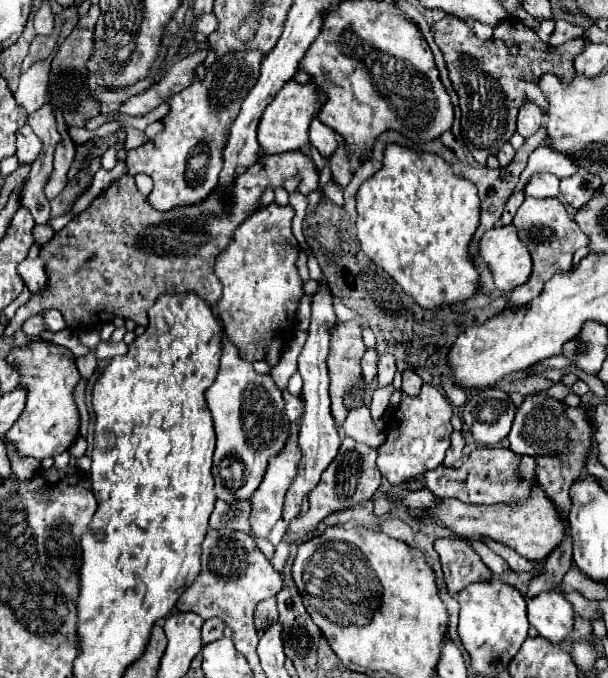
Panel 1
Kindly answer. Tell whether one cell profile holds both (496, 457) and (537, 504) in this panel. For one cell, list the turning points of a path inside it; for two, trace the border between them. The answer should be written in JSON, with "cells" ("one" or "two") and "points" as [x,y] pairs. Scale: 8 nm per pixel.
{"cells":"two","points":[[445,500],[452,498],[464,503],[478,505],[498,503],[513,505],[514,503],[527,500],[532,494],[533,486],[536,485]]}

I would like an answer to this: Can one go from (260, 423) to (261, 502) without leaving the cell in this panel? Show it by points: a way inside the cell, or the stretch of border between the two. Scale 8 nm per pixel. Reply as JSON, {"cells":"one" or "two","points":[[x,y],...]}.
{"cells":"two","points":[[251,500],[254,491],[258,490],[266,474],[269,460],[274,455],[277,455],[282,450],[282,447],[286,446],[288,439]]}

